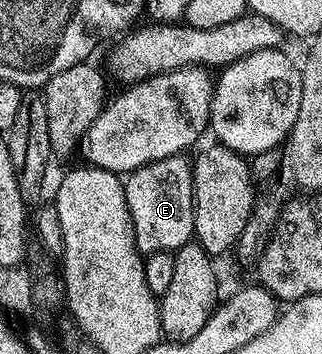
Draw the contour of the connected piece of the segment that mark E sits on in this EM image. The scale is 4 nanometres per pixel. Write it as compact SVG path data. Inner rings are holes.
M184 155L163 158L159 162L151 162L139 170L128 173L124 181L125 197L131 214L131 222L135 230L137 249L142 254L150 252L174 253L183 245L194 239L193 234L193 170L190 161Z

